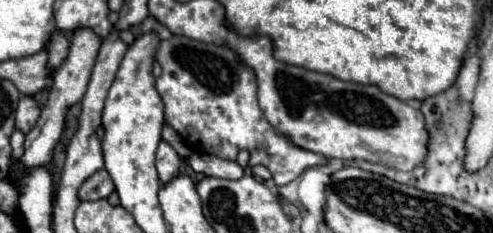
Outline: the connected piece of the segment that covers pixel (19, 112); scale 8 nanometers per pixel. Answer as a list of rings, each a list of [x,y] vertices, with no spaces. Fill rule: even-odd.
[[[22,96],[16,108],[16,128],[26,134],[36,124],[38,116],[40,116],[40,108],[36,100],[30,96]]]

